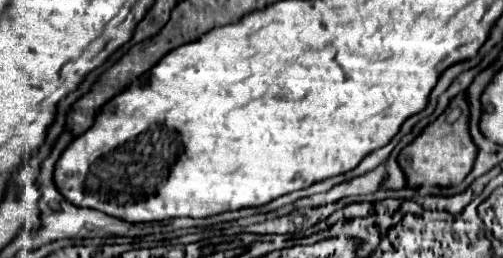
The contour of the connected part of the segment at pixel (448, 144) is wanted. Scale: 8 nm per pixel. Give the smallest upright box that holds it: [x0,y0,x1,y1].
[400,95,478,187]

